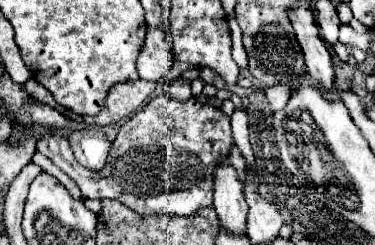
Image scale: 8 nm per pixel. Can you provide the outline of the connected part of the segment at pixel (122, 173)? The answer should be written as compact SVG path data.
M168 94L150 100L120 126L106 166L100 172L90 172L80 166L64 136L54 134L38 140L38 152L74 178L82 196L100 200L114 198L142 216L192 216L200 208L210 208L214 172L228 160L232 148L230 118L220 108L202 104L196 98L178 102Z

